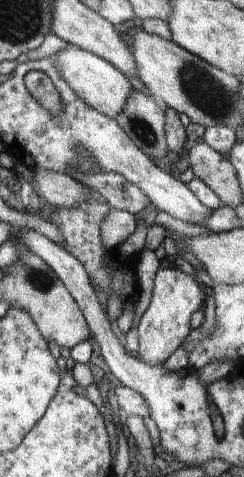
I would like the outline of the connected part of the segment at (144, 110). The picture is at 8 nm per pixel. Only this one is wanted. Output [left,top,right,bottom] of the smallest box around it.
[115,89,167,160]

